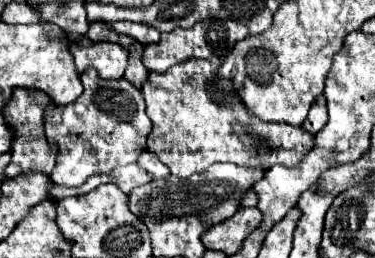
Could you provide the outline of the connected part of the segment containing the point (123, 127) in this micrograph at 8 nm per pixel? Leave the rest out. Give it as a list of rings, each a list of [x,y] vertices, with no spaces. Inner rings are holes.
[[[85,71],[81,81],[85,87],[83,95],[67,107],[55,105],[55,111],[47,115],[47,139],[59,143],[59,159],[51,181],[63,187],[79,187],[91,175],[109,175],[115,167],[137,161],[151,133],[143,91],[125,77],[119,81],[101,81],[97,71]]]

